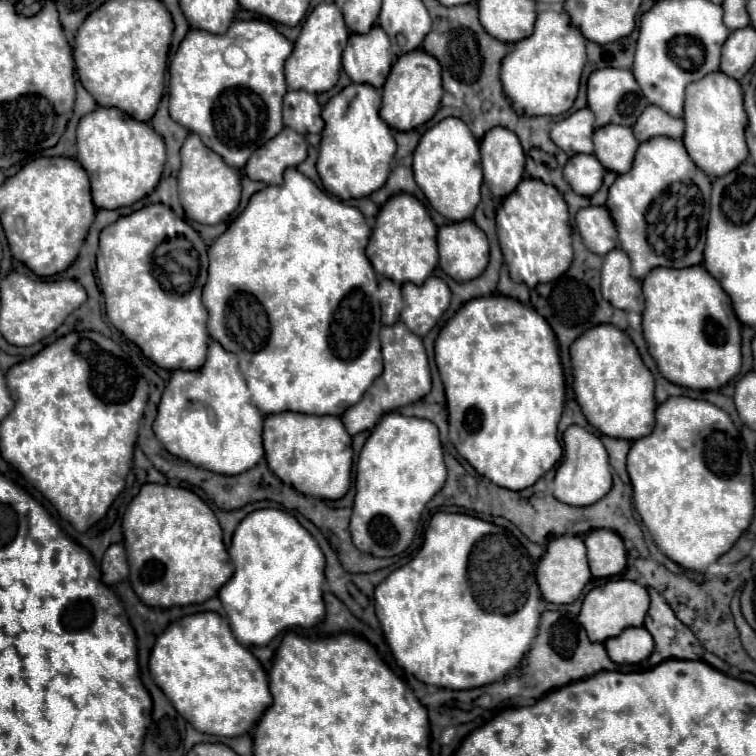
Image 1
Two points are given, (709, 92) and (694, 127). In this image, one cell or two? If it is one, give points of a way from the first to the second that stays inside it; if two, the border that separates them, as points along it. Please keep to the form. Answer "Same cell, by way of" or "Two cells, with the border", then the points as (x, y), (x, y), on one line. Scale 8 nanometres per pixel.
Same cell, by way of (699, 108)

